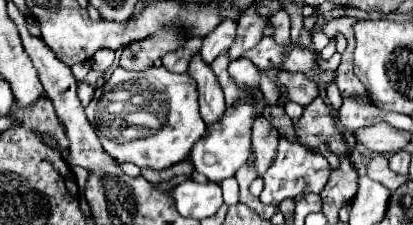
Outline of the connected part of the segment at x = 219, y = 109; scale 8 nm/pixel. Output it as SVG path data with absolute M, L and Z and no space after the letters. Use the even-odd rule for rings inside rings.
M196 54L190 62L188 74L192 76L192 80L198 86L198 100L200 100L200 114L202 120L206 124L214 124L216 120L220 120L220 116L224 116L224 94L222 88L212 72L212 68L202 62L202 58Z

